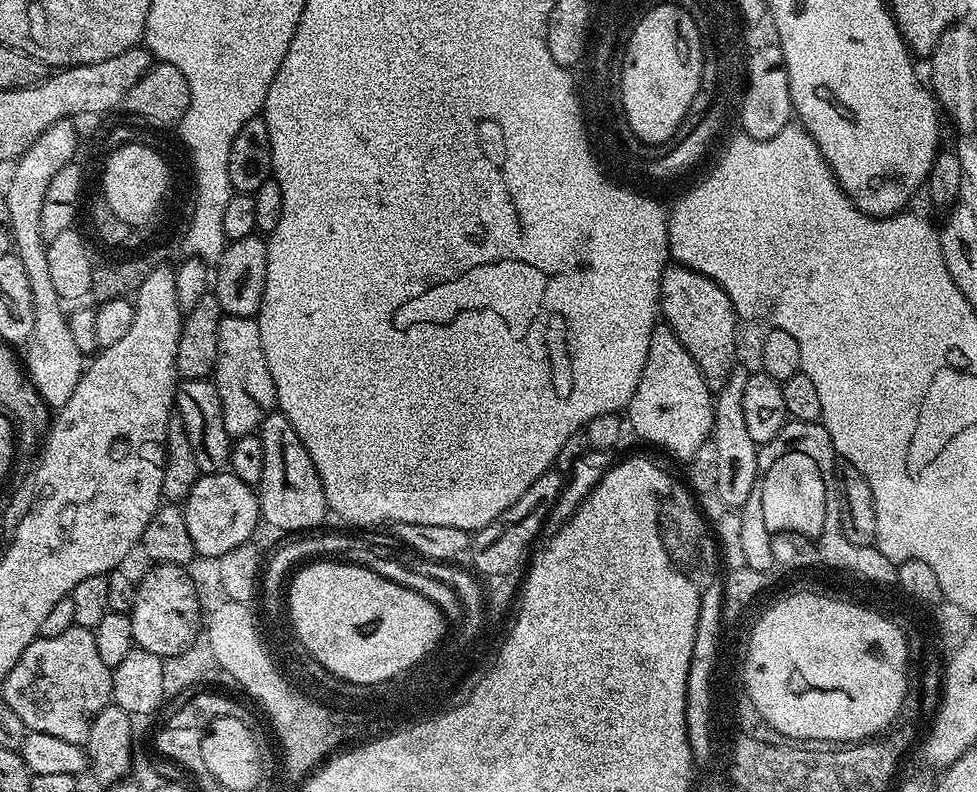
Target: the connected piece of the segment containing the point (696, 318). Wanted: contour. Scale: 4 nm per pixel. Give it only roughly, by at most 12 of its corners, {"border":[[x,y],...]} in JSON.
{"border":[[698,274],[678,342],[709,388],[726,386],[738,317],[726,290]]}

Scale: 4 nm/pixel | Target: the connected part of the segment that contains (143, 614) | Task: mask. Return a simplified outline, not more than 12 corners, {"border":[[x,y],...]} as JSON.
{"border":[[152,564],[130,613],[135,647],[197,643],[202,598],[187,567]]}

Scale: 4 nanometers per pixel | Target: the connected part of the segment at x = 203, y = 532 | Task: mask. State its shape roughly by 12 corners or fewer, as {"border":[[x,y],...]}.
{"border":[[231,470],[201,474],[183,502],[197,557],[261,527],[260,497]]}

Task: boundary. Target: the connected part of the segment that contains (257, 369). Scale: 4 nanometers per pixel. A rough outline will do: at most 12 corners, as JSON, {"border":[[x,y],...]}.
{"border":[[255,318],[221,319],[214,383],[233,438],[277,407]]}

